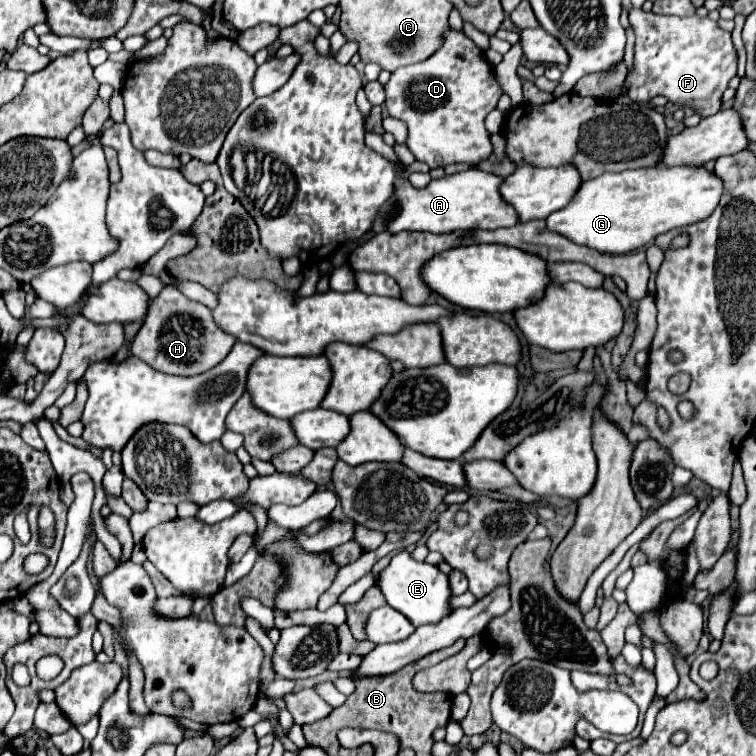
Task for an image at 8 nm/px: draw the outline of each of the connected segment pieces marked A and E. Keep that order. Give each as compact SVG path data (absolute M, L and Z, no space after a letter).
M366 132L366 146L372 148L374 152L382 154L386 160L396 164L396 180L394 180L394 192L382 208L378 208L378 216L372 222L372 234L388 232L388 234L398 234L404 230L416 230L416 232L434 232L434 234L446 234L454 230L496 230L496 228L508 228L512 224L518 224L518 216L510 204L506 204L500 198L498 184L502 182L500 176L494 176L490 172L482 172L478 168L470 168L464 172L456 174L446 174L442 178L430 180L426 188L414 188L402 172L406 166L398 160L396 152L392 146L384 144L382 136Z
M406 550L398 552L390 564L376 576L376 586L382 590L386 604L394 610L402 612L414 626L422 624L436 624L442 620L448 610L448 598L450 598L450 584L448 576L438 570L438 566L416 562Z

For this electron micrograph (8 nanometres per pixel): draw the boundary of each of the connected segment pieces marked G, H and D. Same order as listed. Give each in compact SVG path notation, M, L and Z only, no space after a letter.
M654 166L618 174L606 172L580 184L574 200L546 218L546 228L604 254L628 254L672 228L684 228L708 218L720 196L722 182L706 168Z
M168 286L160 292L158 298L152 300L142 330L136 334L130 346L130 354L164 374L196 376L220 364L228 356L234 344L236 338L222 332L214 324L210 308L206 308L200 302L188 300L174 286Z
M448 28L446 36L442 38L444 38L442 48L438 48L438 52L434 52L430 58L410 66L400 66L392 72L388 84L384 86L386 90L384 104L392 118L406 122L408 126L406 146L416 156L416 160L426 162L430 168L448 166L454 162L468 162L476 166L480 160L488 158L492 150L490 134L484 128L484 118L488 112L496 108L496 102L502 96L502 88L498 86L494 72L484 58L484 52L478 50L478 46L462 30Z

